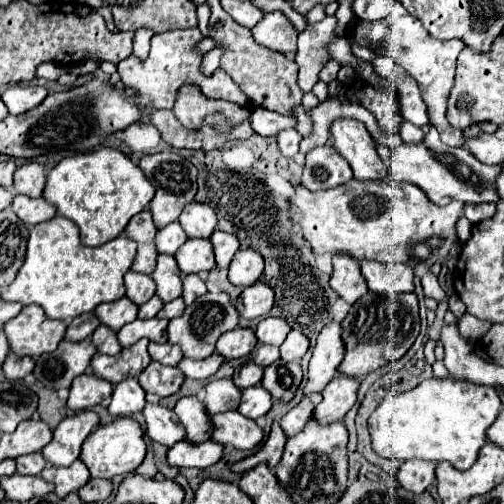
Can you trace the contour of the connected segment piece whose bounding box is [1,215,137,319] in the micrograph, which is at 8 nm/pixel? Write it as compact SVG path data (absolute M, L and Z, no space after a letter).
M57 215L31 229L25 263L15 281L1 291L1 297L23 305L41 305L51 319L73 319L81 313L95 311L99 303L125 297L123 275L131 269L135 251L135 241L123 235L95 249L85 247L79 241L77 225Z

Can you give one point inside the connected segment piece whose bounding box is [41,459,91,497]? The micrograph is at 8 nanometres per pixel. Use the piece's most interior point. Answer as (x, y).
(66, 479)

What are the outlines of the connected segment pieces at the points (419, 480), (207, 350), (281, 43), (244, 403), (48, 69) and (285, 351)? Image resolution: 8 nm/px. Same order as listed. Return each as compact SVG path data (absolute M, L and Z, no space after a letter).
M411 459L407 463L401 463L397 471L397 483L415 495L427 491L433 481L435 481L435 465L431 465L429 461Z
M205 293L203 297L199 297L199 301L195 301L191 307L185 309L183 317L169 321L167 327L169 343L179 345L183 349L183 355L189 359L205 359L215 351L217 339L223 333L237 327L237 321L239 321L239 313L231 305L227 293Z
M279 11L267 13L253 29L255 41L271 51L295 53L297 51L297 31Z
M261 385L243 389L243 397L241 397L241 405L239 405L241 415L245 415L249 419L259 419L259 417L267 415L269 409L271 409L271 395L267 393L267 389L263 389Z
M43 63L41 67L37 67L37 77L43 77L43 79L53 79L55 81L61 73L63 73L63 69L53 65L53 63Z
M293 329L281 345L281 359L283 361L299 361L307 353L307 349L309 349L309 339L301 331Z

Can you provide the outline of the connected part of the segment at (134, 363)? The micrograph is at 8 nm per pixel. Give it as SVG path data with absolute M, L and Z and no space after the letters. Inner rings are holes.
M147 339L137 341L131 347L125 347L119 355L95 355L91 361L91 369L97 377L117 385L127 377L137 377L149 363L151 357L147 353Z

